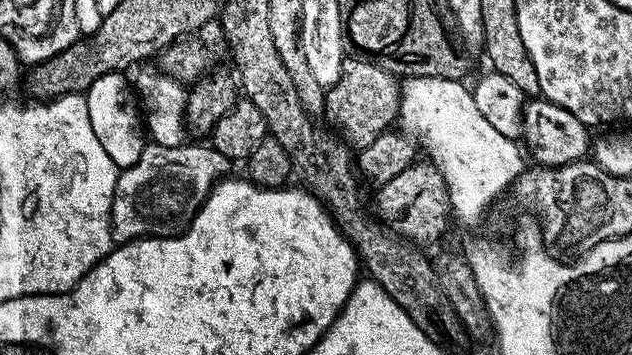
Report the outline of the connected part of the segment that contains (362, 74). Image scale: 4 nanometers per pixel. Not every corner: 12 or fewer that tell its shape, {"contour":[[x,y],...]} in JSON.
{"contour":[[345,58],[324,117],[351,150],[397,122],[400,81]]}

